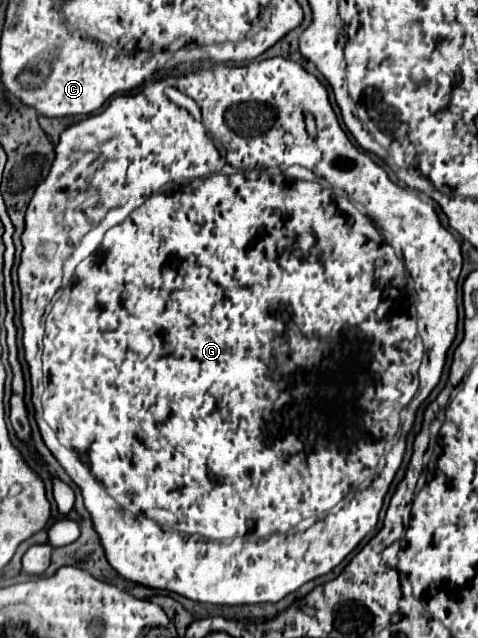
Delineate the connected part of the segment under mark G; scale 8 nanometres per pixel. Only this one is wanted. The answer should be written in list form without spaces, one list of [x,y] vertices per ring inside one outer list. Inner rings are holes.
[[[272,57],[272,59],[264,59],[264,61],[252,61],[252,63],[246,63],[246,65],[238,65],[238,67],[228,67],[228,65],[218,65],[218,63],[208,63],[206,67],[198,69],[198,71],[192,71],[192,73],[186,73],[186,75],[180,75],[180,77],[164,77],[160,81],[152,81],[148,83],[142,91],[134,93],[134,95],[118,95],[114,97],[108,107],[80,123],[74,123],[70,127],[66,127],[60,135],[60,141],[56,145],[56,157],[54,157],[54,163],[50,167],[50,173],[46,175],[44,183],[36,189],[30,205],[28,205],[28,211],[26,211],[26,227],[22,231],[22,245],[24,245],[24,251],[22,251],[22,259],[20,259],[20,265],[18,265],[18,283],[20,283],[20,291],[22,291],[22,317],[20,317],[20,323],[24,327],[24,335],[22,335],[22,343],[24,343],[24,355],[26,355],[26,363],[28,363],[30,380],[32,386],[32,403],[34,405],[34,417],[36,423],[38,423],[38,429],[40,429],[40,435],[42,435],[42,441],[46,443],[46,447],[52,451],[52,455],[60,461],[60,465],[66,469],[66,473],[70,475],[70,479],[82,489],[82,497],[84,497],[84,507],[86,511],[90,513],[92,517],[92,525],[96,529],[96,533],[100,535],[100,543],[104,547],[104,553],[106,553],[106,559],[108,563],[128,581],[134,581],[138,585],[144,585],[144,587],[152,587],[152,589],[162,589],[162,591],[172,591],[172,593],[178,593],[186,599],[192,599],[192,601],[200,601],[200,603],[214,603],[214,605],[254,605],[254,603],[278,603],[280,599],[284,599],[288,593],[294,593],[296,589],[300,589],[304,583],[316,579],[316,577],[322,577],[326,573],[330,573],[336,565],[340,565],[344,561],[344,557],[348,553],[352,553],[356,549],[356,545],[370,533],[374,531],[376,523],[378,523],[378,513],[382,509],[382,503],[384,503],[384,497],[390,489],[390,483],[396,475],[396,471],[400,469],[402,465],[402,459],[404,459],[404,451],[406,451],[406,435],[412,431],[412,425],[414,425],[414,417],[416,417],[416,411],[418,407],[426,401],[426,397],[430,395],[430,391],[440,383],[440,377],[442,377],[442,369],[444,369],[444,363],[446,363],[446,353],[450,349],[450,345],[454,343],[456,339],[456,321],[458,321],[458,311],[456,311],[456,283],[458,283],[458,277],[460,277],[460,269],[462,269],[462,255],[460,255],[460,243],[456,241],[456,237],[446,231],[442,225],[440,225],[440,219],[438,213],[435,211],[436,204],[434,201],[420,199],[414,191],[410,191],[410,187],[406,183],[416,183],[416,179],[420,179],[422,175],[418,173],[416,167],[410,167],[410,169],[400,169],[396,167],[394,162],[390,162],[392,165],[388,165],[386,161],[383,161],[380,157],[374,155],[374,153],[369,153],[364,151],[360,147],[354,147],[348,139],[348,135],[342,131],[338,119],[336,119],[336,113],[332,111],[332,105],[328,101],[328,93],[326,93],[326,87],[318,81],[318,77],[314,77],[312,73],[308,73],[302,65],[294,63],[294,61],[288,61],[284,57]],[[164,87],[176,87],[178,91],[190,95],[198,107],[202,109],[202,121],[198,123],[188,111],[178,111],[178,107],[174,103],[170,103],[170,99],[164,95]],[[306,111],[312,113],[314,121],[316,121],[316,137],[312,137],[308,131],[306,131]],[[86,259],[86,277],[78,279],[78,291],[80,295],[78,297],[60,297],[52,311],[48,313],[46,317],[46,335],[43,323],[40,323],[42,315],[44,315],[44,307],[49,305],[55,293],[60,289],[61,283],[66,287],[74,275],[74,269],[76,265]],[[404,273],[406,273],[407,280],[408,277],[412,275],[412,279],[416,279],[416,291],[418,291],[418,296],[416,301],[413,303],[415,307],[412,307],[412,301],[410,301],[410,295],[404,293]],[[425,343],[428,345],[428,365],[426,365],[426,373],[422,375],[422,381],[418,379],[418,369],[424,359],[427,359]],[[42,363],[44,363],[44,373],[48,377],[48,385],[46,389],[44,386],[44,376],[42,372]],[[398,429],[402,431],[399,438],[401,438],[396,447],[392,447],[392,451],[388,451],[388,459],[386,459],[386,465],[382,469],[382,473],[376,475],[376,465],[380,463],[380,455],[386,451],[386,439],[388,435],[394,437],[398,433]],[[296,431],[304,431],[304,435],[308,435],[306,441],[298,441],[296,437]]]

